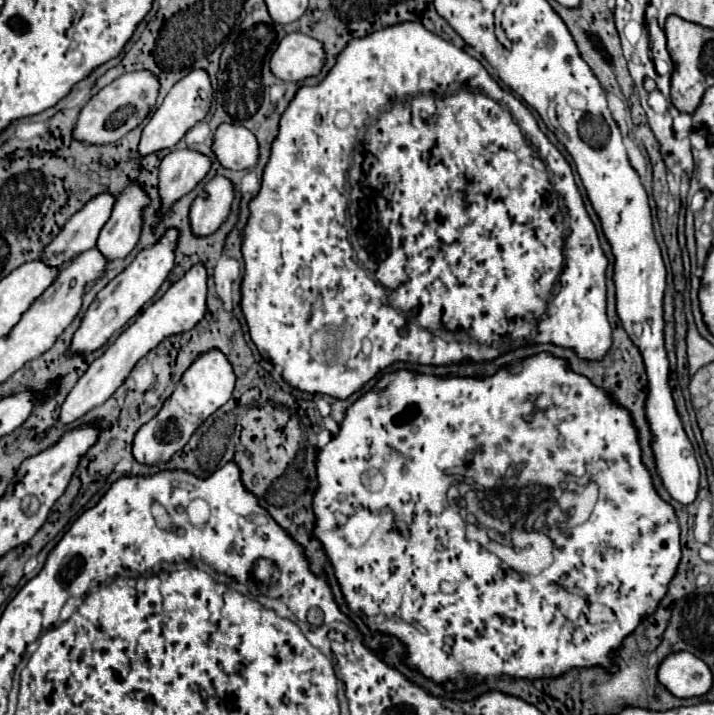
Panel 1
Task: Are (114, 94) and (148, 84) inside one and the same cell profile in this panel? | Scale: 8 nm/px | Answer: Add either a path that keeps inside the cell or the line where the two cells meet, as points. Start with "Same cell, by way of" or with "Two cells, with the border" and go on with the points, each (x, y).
Same cell, by way of (131, 86)

